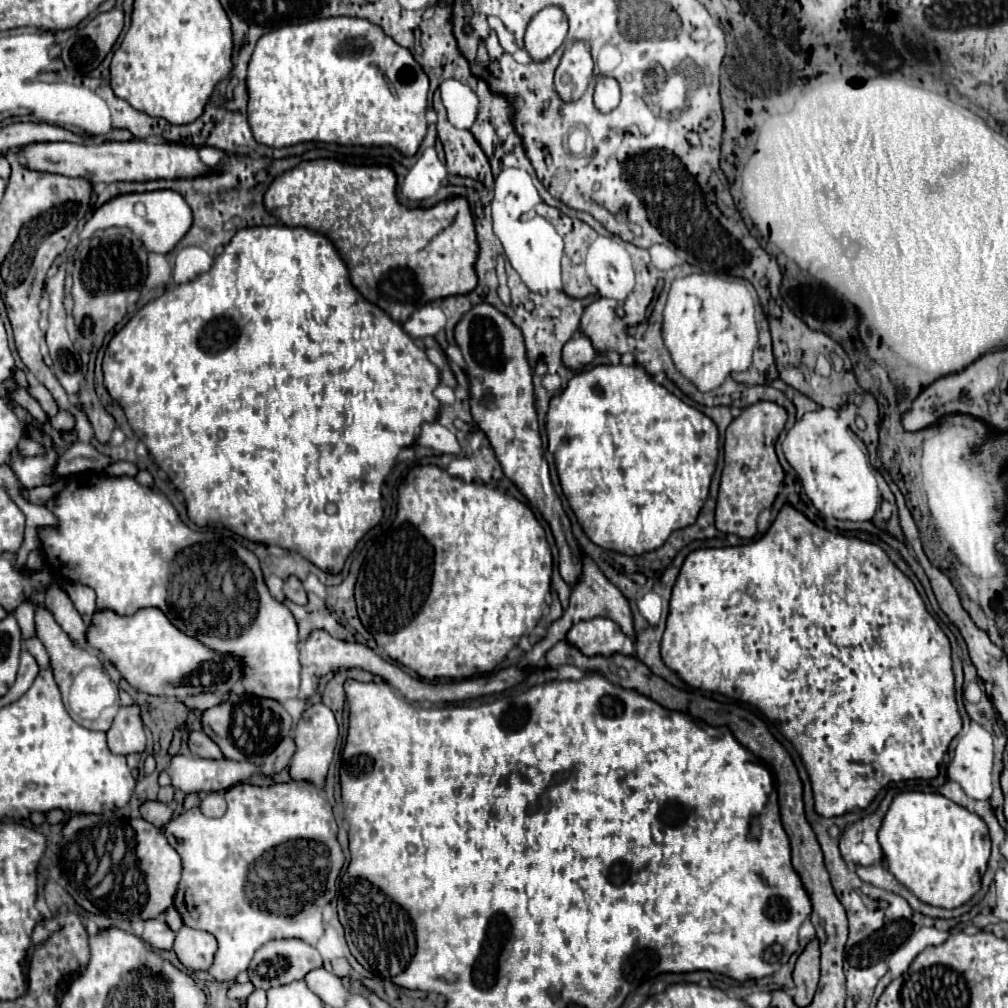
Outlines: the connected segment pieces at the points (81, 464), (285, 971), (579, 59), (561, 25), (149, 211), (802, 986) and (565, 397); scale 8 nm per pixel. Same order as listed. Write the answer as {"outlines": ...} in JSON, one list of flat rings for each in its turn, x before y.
{"outlines":[[[68,443,60,455,58,461,54,463,54,475,60,477,70,477,78,473,88,473,88,471,100,471,110,463,108,457,98,453,90,443]],[[282,939,282,941,270,941,268,945,260,947,252,959,248,973,250,973,250,981,254,983,254,987,272,989,272,987,280,987,280,985,288,985,292,981,304,979,310,971,320,969,322,965,324,965,322,955,310,943,302,939]],[[574,41,572,47,564,51,554,77,554,85,560,99,574,101,582,97,592,77,592,69,594,69,594,61,590,47,584,41]],[[556,5,544,7,528,23,524,49,534,61,544,61,564,43,566,33,568,33,566,13]],[[172,189,118,195,94,211,94,215,84,225,80,239,88,239,88,237,92,237,92,233,96,229,108,229,108,227,128,227,142,239,142,243,148,251,168,253,176,247,176,243,192,227,192,209,180,197,180,193,176,193]],[[812,941,804,953,798,957,794,967,794,1003,798,1007,806,1007,812,1003,816,987,820,977,820,953,818,953,818,941]],[[622,363,620,365,598,365,598,367,590,369,590,371,576,373,568,381,566,389,560,395,550,399,550,409,548,409,548,415,546,415,546,433,548,433,548,443,550,443,548,451,554,455,562,491,568,497,568,503,570,503,572,511,576,513,584,533,596,545,600,545,604,549,612,549,612,551,624,553,624,555,642,555,642,553,648,553,648,551,654,551,654,549,662,547,672,531,696,523,696,517,698,517,698,513,700,513,700,509,702,509,702,505,704,505,704,501,708,497,708,487,710,487,712,473,716,469,718,427,702,411,690,407,688,403,678,399,674,393,670,393,666,387,654,383,652,377,642,367,638,367,638,365,622,365]]]}

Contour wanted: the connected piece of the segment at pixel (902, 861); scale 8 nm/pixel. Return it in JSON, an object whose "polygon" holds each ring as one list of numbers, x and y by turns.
{"polygon":[[906,791,896,795,878,841,892,875,920,901,944,909,956,909,978,893,990,859,986,823,940,793]]}

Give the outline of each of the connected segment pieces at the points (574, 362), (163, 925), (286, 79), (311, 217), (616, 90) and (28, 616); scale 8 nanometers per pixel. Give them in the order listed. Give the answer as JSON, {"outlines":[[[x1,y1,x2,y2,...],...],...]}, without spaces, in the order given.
{"outlines":[[[582,333,574,335,572,341,568,341,568,345,564,345,562,357,564,357,564,365,566,367,570,367,574,371,584,369,594,359,592,341,586,335,582,335]],[[156,917,156,919,150,919,144,923,142,937,156,949,172,949,176,933,168,927,164,917]],[[358,17,314,19,266,33,248,63,248,123,258,143,288,147,302,141,340,145,392,145,414,155,426,137,428,75,412,53,388,37,380,25]],[[314,159,314,161,302,161,298,167,278,175,272,185,268,187,268,193,264,195,264,203,268,205,268,211,272,215,276,215,284,225,288,227,306,227,306,229,312,229,312,231,318,231,318,233,324,233,332,243,334,247,338,249,340,257,346,261,348,269,350,269,350,277,352,277,352,283,354,287,368,299,372,301,374,305,380,305,380,309,384,309,396,323,404,323,408,321,408,317,412,315,412,311,432,303,432,301,438,301,438,299,446,299,446,297,452,297,452,295,468,295,476,289,478,285,478,275,476,275,476,259,478,259,478,239,476,239,476,227,474,227,474,219,472,219,472,211,470,211,470,203,466,197,450,197,450,199,444,199,440,203,436,203,434,207,428,207,428,209,408,209,404,207,398,197,396,197,396,173,392,167,388,165,348,165,348,163,340,163,336,159]],[[600,77,594,91,594,103,602,113,612,111,620,103,620,85,614,77]],[[24,601,24,605,20,605,16,611,14,611,14,617,22,629,22,639,30,639,36,635,36,621,34,621,34,613,36,613,36,607,34,603,30,601]]]}

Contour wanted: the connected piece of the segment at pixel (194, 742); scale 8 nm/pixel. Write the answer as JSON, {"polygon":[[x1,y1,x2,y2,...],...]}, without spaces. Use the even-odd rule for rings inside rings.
{"polygon":[[196,731,188,733,188,747,198,757,212,757,212,759,222,757,218,745,206,733,196,733]]}

